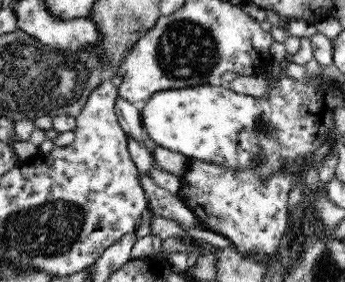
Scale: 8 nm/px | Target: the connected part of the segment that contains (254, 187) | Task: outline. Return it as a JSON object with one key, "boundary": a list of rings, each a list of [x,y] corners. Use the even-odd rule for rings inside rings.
{"boundary":[[[191,158],[185,175],[180,177],[179,197],[193,210],[196,219],[209,231],[218,233],[235,244],[237,251],[247,258],[266,259],[278,251],[280,239],[287,234],[288,205],[287,198],[293,181],[287,173],[275,174],[268,182],[262,182],[253,171],[234,171],[231,167],[218,166],[215,163]]]}

